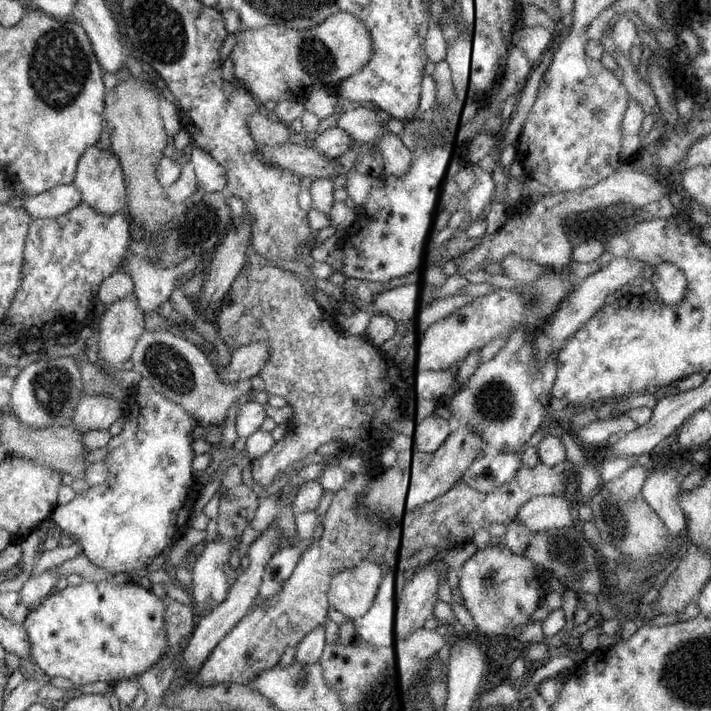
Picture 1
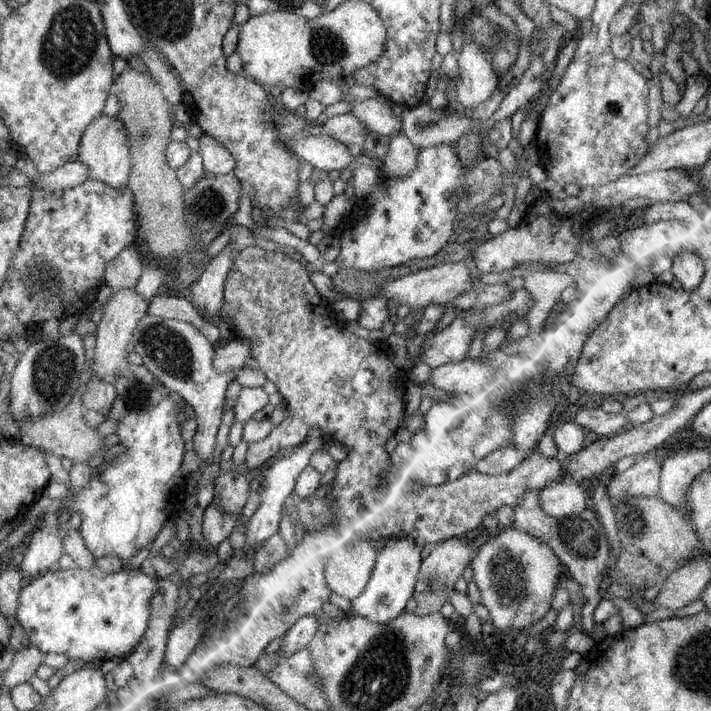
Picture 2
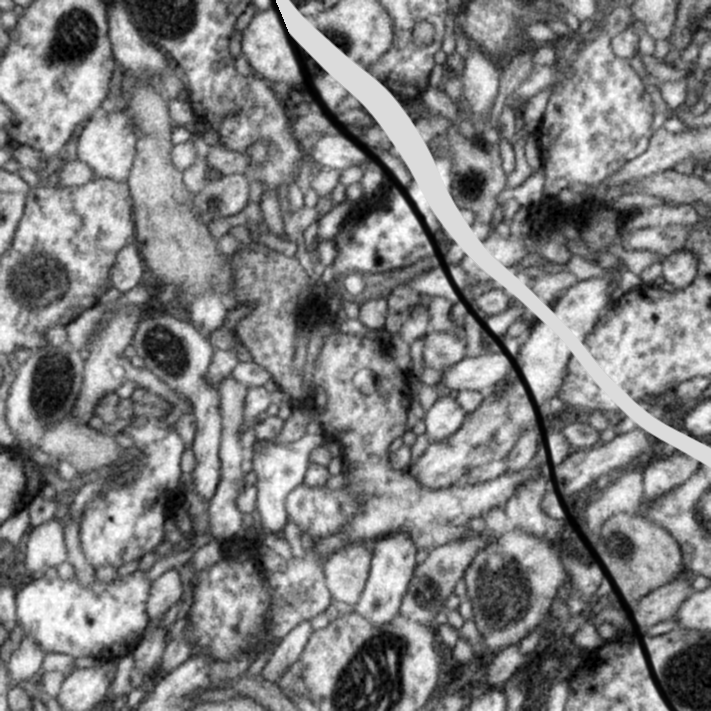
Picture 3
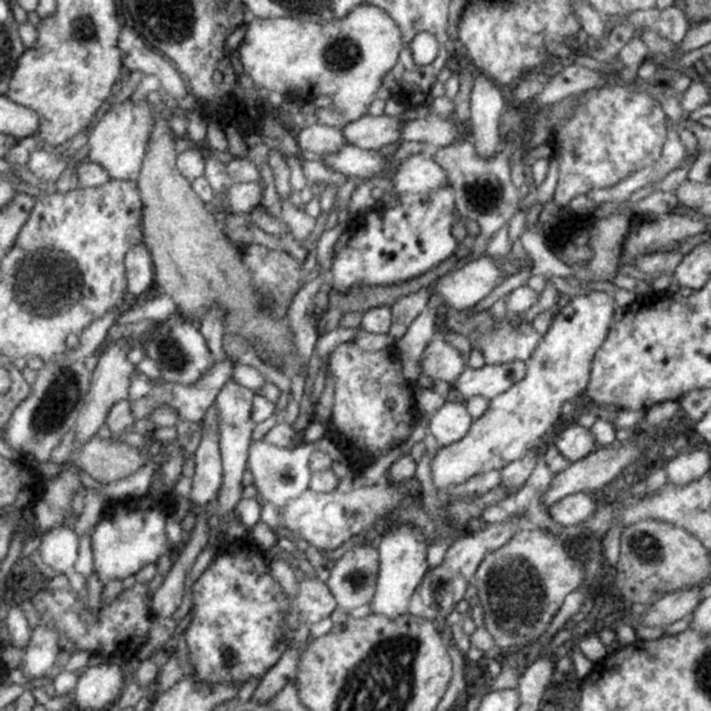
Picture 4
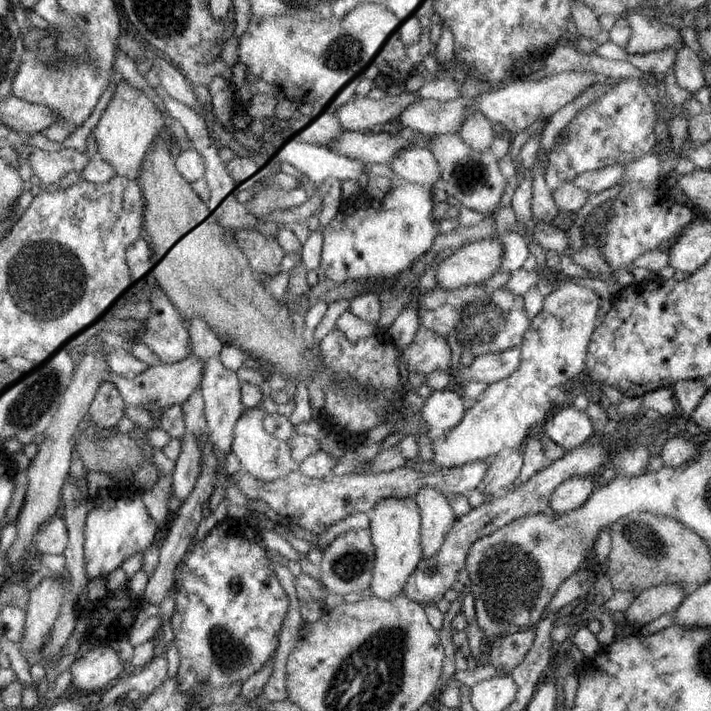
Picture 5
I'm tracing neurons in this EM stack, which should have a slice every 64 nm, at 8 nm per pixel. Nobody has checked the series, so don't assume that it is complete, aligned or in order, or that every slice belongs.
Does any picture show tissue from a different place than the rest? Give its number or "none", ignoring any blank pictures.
none

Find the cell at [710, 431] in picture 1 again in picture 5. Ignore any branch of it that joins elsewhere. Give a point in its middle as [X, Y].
[709, 415]

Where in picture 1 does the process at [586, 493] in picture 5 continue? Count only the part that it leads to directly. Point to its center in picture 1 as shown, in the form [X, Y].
[544, 513]

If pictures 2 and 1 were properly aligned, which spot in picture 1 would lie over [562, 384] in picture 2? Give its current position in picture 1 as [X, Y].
[543, 395]

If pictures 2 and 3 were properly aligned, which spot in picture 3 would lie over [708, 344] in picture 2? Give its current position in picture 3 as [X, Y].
[700, 348]

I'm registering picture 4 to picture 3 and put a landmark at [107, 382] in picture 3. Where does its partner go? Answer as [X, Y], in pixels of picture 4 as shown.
[116, 386]

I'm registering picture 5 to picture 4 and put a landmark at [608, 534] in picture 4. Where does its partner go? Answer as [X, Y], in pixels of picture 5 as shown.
[600, 522]

